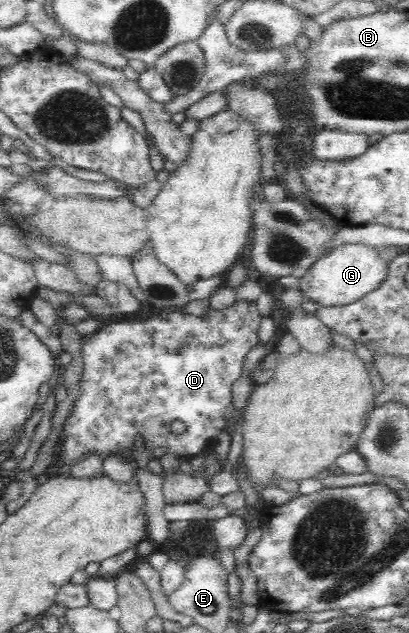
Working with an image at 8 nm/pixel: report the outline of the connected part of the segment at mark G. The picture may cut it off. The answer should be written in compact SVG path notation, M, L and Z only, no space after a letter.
M360 243L340 245L317 260L304 276L299 278L300 296L318 307L352 304L372 292L386 278L387 264L376 249Z

